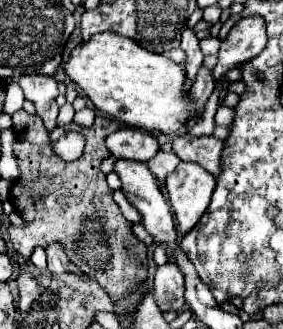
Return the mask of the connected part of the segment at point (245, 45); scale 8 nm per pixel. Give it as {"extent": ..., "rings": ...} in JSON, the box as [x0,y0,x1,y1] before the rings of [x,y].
{"extent":[213,16,267,78],"rings":[[[247,16],[241,18],[227,38],[221,42],[219,48],[219,62],[213,70],[213,76],[219,78],[221,74],[233,70],[241,62],[247,62],[255,58],[267,44],[267,34],[265,34],[265,20],[261,16]]]}

